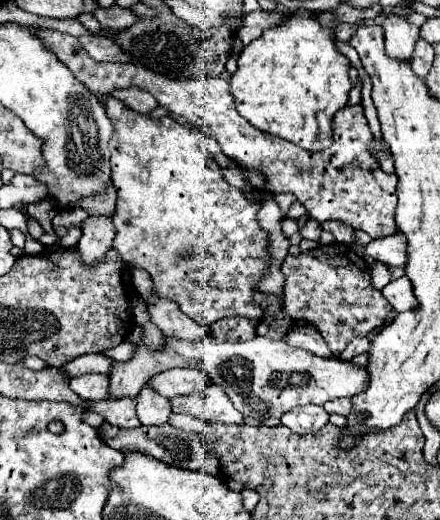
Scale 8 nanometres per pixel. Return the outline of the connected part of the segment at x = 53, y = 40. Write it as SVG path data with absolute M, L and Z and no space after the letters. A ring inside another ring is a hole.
M39 29L37 31L39 39L43 39L43 43L73 71L73 75L85 83L89 87L91 93L95 95L109 95L113 89L123 89L123 87L141 87L145 91L149 91L157 103L161 107L165 107L167 111L185 117L189 123L197 125L207 137L215 139L221 145L221 151L229 157L233 157L239 163L245 163L245 167L253 167L265 173L267 177L267 189L277 193L293 193L297 195L297 199L305 205L307 213L317 219L319 223L323 221L331 221L331 219L339 219L343 223L349 223L353 229L361 229L365 231L371 239L379 239L379 237L387 237L387 235L395 235L399 233L395 219L393 219L393 211L397 207L397 177L395 175L387 175L377 167L377 161L369 155L367 145L373 139L373 133L367 125L367 119L363 115L363 107L359 105L347 105L343 107L335 119L333 119L333 145L325 151L319 153L309 153L301 147L297 147L295 143L277 139L265 131L257 131L247 119L243 119L237 109L233 107L233 97L229 95L229 87L227 81L221 77L205 77L205 79L169 79L163 75L157 75L141 65L121 65L121 63L99 63L95 59L91 59L87 55L87 51L81 47L77 37L71 37L67 33L59 33L59 31L51 31L51 29ZM313 167L323 167L323 173L313 173Z

